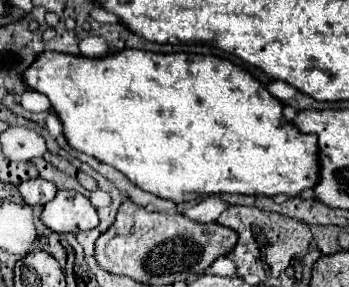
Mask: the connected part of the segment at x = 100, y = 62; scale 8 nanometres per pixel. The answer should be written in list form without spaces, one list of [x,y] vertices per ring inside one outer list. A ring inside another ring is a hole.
[[[122,50],[104,58],[44,52],[24,72],[32,90],[46,94],[56,110],[72,148],[98,158],[126,174],[138,188],[174,202],[198,196],[226,194],[218,186],[236,186],[232,192],[254,196],[298,196],[320,180],[316,136],[302,134],[282,114],[284,102],[274,98],[250,72],[218,56],[156,54]]]

